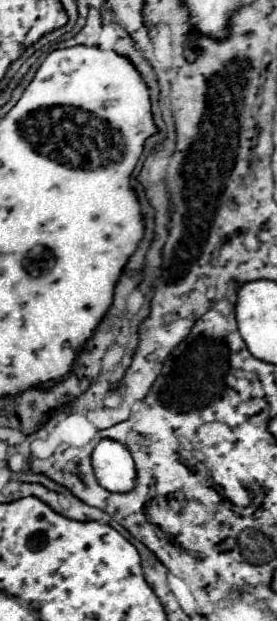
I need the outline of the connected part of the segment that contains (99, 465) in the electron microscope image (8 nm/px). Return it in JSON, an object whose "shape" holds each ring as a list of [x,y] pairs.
{"shape":[[[102,439],[92,453],[98,483],[112,493],[128,493],[136,485],[136,469],[130,451],[112,439]]]}

